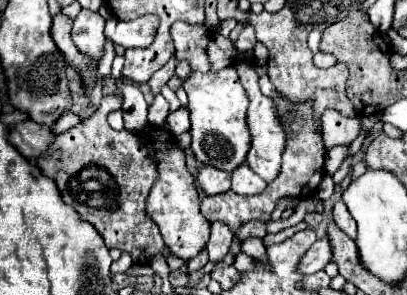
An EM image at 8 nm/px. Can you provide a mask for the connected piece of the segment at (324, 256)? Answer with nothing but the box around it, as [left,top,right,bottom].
[298,238,332,274]

